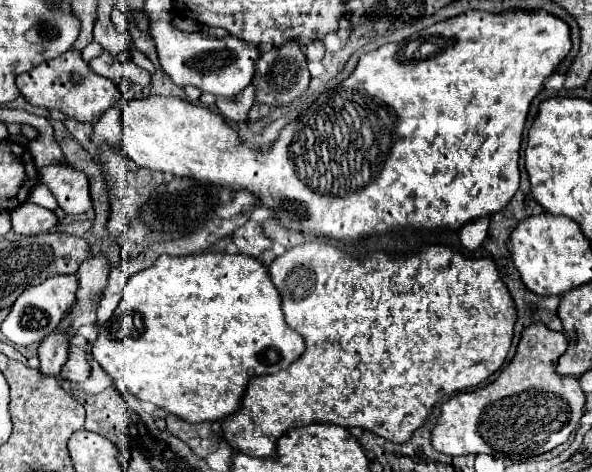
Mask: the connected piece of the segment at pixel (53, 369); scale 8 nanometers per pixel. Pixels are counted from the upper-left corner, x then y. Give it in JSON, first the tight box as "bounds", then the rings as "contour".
{"bounds":[39,331,69,377],"contour":[[[57,331],[51,333],[49,337],[43,339],[43,343],[39,345],[39,371],[43,375],[51,375],[57,377],[65,359],[67,359],[67,343],[69,343],[69,335],[59,335]]]}

